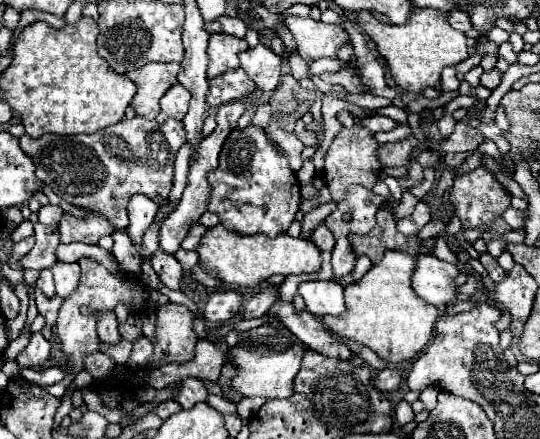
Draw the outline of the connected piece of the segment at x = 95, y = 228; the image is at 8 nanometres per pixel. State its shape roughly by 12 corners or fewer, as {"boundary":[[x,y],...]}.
{"boundary":[[67,212],[59,222],[63,244],[97,244],[115,228],[99,214],[75,218]]}

